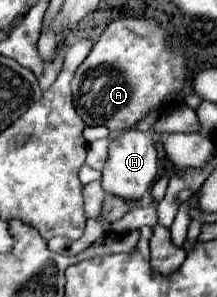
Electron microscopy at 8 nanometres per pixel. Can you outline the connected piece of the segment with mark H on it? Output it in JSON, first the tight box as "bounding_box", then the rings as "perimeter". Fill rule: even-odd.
{"bounding_box":[101,124,157,202],"perimeter":[[[137,124],[133,128],[125,128],[117,132],[111,138],[109,156],[103,166],[103,180],[101,180],[103,190],[107,194],[115,194],[139,202],[149,192],[155,176],[157,176],[157,150],[151,136],[147,132],[141,132]]]}

